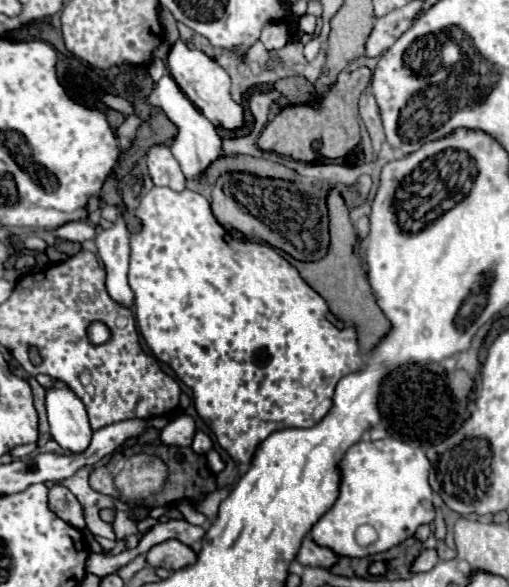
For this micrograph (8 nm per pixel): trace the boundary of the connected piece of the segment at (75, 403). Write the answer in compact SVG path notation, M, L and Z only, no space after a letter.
M60 380L46 388L46 414L52 438L70 452L84 452L92 438L92 428L82 400Z

